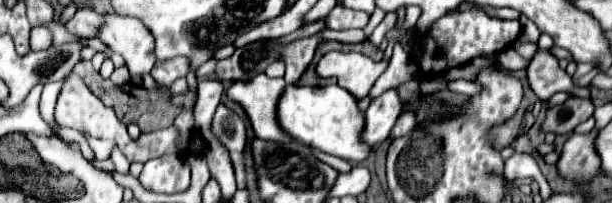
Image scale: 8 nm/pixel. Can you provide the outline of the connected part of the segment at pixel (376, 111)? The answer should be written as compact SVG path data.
M385 91L381 97L373 99L369 109L365 111L365 125L363 125L363 143L369 143L371 147L377 147L389 137L391 125L395 125L399 113L401 113L401 101L397 93Z

